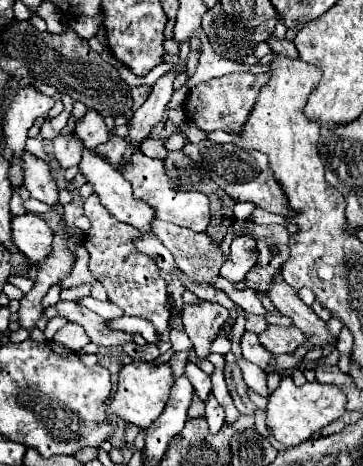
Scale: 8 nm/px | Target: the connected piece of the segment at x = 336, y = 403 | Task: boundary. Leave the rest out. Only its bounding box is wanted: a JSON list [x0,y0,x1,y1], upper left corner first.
[267,377,347,447]

